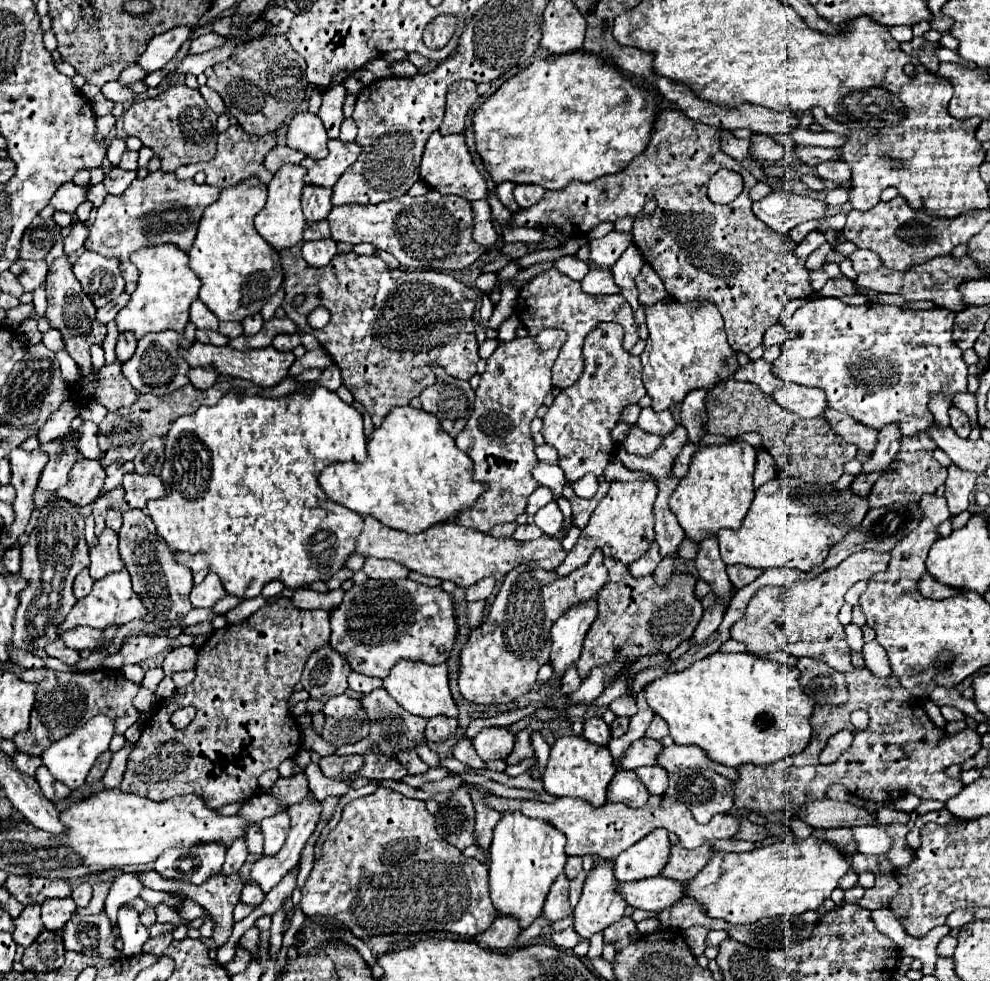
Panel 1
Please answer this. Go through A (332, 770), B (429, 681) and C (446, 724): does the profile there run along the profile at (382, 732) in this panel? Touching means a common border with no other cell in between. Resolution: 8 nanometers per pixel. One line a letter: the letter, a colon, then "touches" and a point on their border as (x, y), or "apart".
A: touches (349, 755)
B: touches (402, 704)
C: touches (424, 730)

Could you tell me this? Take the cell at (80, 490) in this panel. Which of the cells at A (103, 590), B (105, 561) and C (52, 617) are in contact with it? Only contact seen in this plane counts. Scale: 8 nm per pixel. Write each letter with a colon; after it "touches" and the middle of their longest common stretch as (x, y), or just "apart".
A: apart
B: apart
C: touches (68, 500)

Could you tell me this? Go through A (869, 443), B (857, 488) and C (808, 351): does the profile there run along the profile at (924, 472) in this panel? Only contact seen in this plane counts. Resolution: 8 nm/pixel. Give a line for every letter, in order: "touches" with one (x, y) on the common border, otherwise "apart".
A: apart
B: touches (874, 484)
C: touches (913, 433)

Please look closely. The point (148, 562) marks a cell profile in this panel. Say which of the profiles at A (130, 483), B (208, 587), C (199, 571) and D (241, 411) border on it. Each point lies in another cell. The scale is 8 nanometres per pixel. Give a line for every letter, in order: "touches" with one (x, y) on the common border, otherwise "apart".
A: touches (134, 507)
B: touches (189, 597)
C: touches (184, 565)
D: touches (158, 532)

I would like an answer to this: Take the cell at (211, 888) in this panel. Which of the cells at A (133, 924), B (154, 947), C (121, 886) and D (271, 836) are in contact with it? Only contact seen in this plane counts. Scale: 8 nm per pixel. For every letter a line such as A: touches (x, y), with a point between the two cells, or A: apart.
A: apart
B: apart
C: touches (141, 879)
D: apart

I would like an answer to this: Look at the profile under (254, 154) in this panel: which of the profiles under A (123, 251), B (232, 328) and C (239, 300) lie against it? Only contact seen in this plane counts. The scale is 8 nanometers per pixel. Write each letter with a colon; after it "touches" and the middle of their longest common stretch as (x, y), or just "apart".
A: touches (181, 179)
B: apart
C: touches (245, 179)

